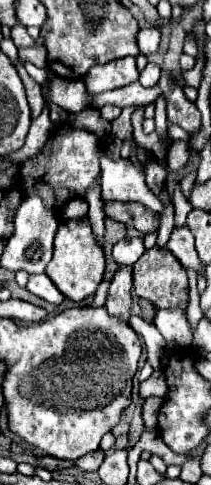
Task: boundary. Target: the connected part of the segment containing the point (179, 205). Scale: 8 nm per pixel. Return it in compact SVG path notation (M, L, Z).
M176 189L176 193L174 193L174 210L174 225L176 227L184 227L187 215L192 210L192 206L184 195L182 195L180 189Z

